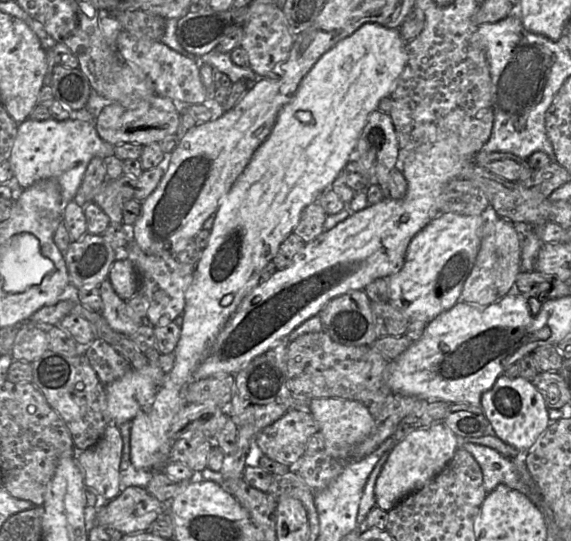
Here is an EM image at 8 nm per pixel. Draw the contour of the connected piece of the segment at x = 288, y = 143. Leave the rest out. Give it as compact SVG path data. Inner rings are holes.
M365 23L359 27L354 33L345 39L339 41L335 46L330 50L325 52L311 70L305 75L302 81L299 84L297 92L293 99L286 104L279 112L276 122L268 135L265 141L259 146L259 148L253 154L251 160L239 175L236 181L233 183L229 192L224 196L221 201L217 211L214 214L214 223L210 230L208 243L206 247L202 250L201 257L195 265L193 271L192 281L185 291L185 307L182 313L183 323L181 325L180 338L174 349L174 364L172 369L165 374L162 384L157 391L155 398L151 405L144 405L137 412L136 416L131 421L131 430L130 430L130 464L133 465L137 470L153 470L148 468L148 459L154 453L161 453L163 455L169 455L171 451L170 440L170 427L173 422L173 419L181 408L185 405L185 389L187 385L192 380L193 372L196 367L202 361L206 353L208 352L210 346L216 339L218 333L233 315L237 309L240 302L245 296L247 296L253 288L255 288L260 283L260 273L264 266L272 261L273 257L276 255L277 250L280 244L287 238L288 235L293 233L294 228L299 222L301 213L303 209L309 205L319 194L326 191L330 188L332 182L342 173L343 169L349 162L351 154L354 151L358 138L365 127L368 116L371 112L377 109L378 103L381 98L390 96L392 90L394 89L395 83L402 73L406 62L407 62L407 53L406 53L406 43L401 37L398 29L390 29L384 26L381 26L377 23Z

